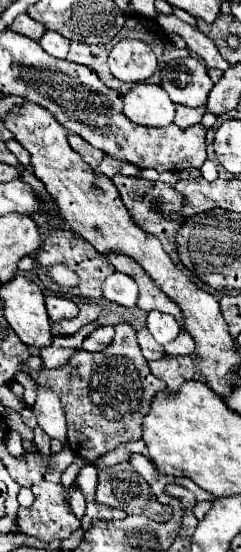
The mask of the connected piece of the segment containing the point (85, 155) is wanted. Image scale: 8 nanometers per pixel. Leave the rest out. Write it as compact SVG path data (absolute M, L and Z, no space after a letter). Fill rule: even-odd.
M69 134L69 144L71 144L71 148L73 148L77 154L81 154L81 158L83 158L91 168L97 168L97 166L101 164L103 156L105 156L105 152L93 148L89 142L81 140L81 136L77 136L77 134Z

